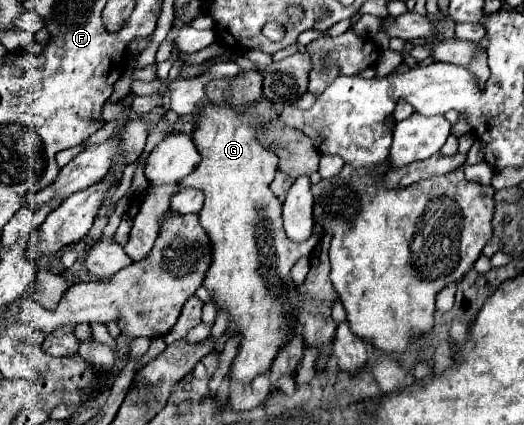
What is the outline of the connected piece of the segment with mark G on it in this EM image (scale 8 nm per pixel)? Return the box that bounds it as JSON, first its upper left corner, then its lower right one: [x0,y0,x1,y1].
[183,98,317,382]

